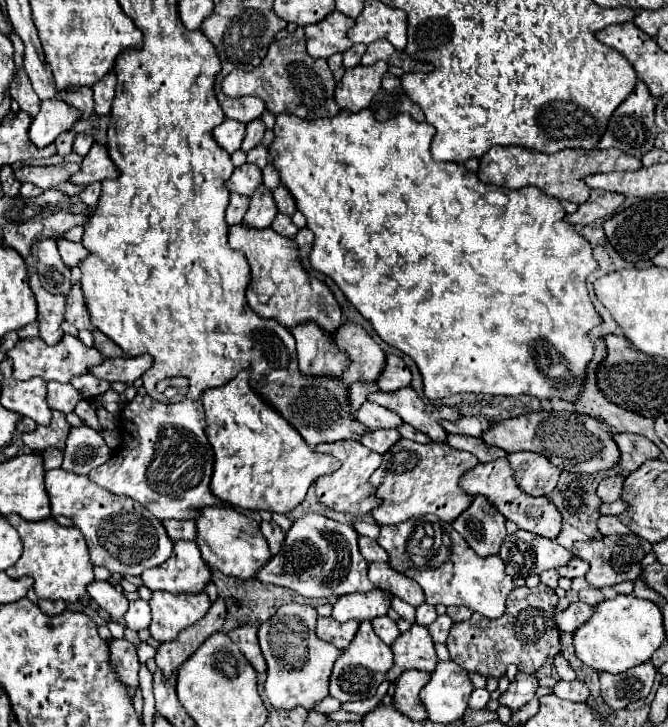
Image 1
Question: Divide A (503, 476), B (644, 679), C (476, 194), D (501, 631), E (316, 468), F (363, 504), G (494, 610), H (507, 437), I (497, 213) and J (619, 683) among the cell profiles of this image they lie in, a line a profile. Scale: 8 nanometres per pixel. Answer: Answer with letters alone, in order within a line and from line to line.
A
B J
C I
D
E
F
G
H

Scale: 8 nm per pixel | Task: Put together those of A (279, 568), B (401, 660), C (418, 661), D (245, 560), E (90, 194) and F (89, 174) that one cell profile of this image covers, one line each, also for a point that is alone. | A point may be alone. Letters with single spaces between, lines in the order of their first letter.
A
B C
D
E
F

